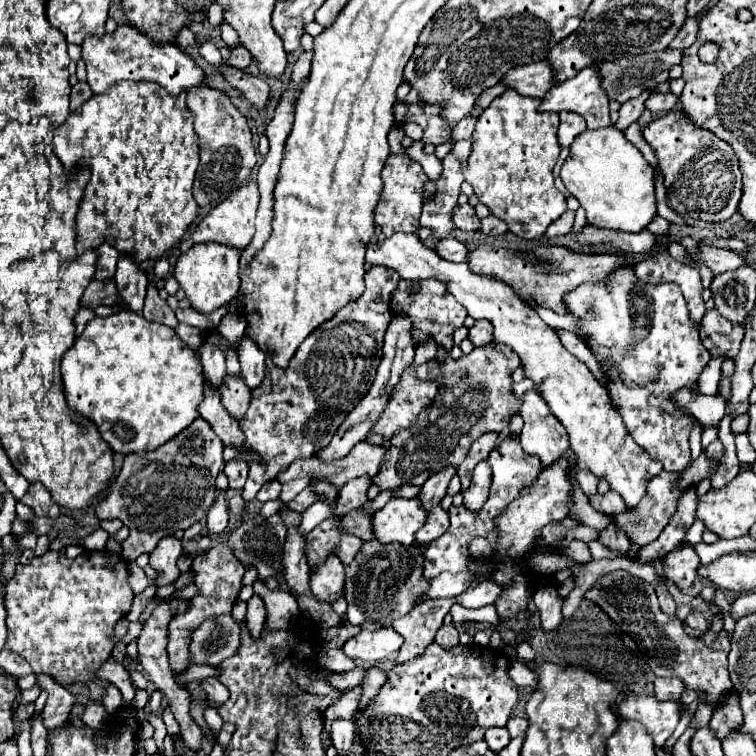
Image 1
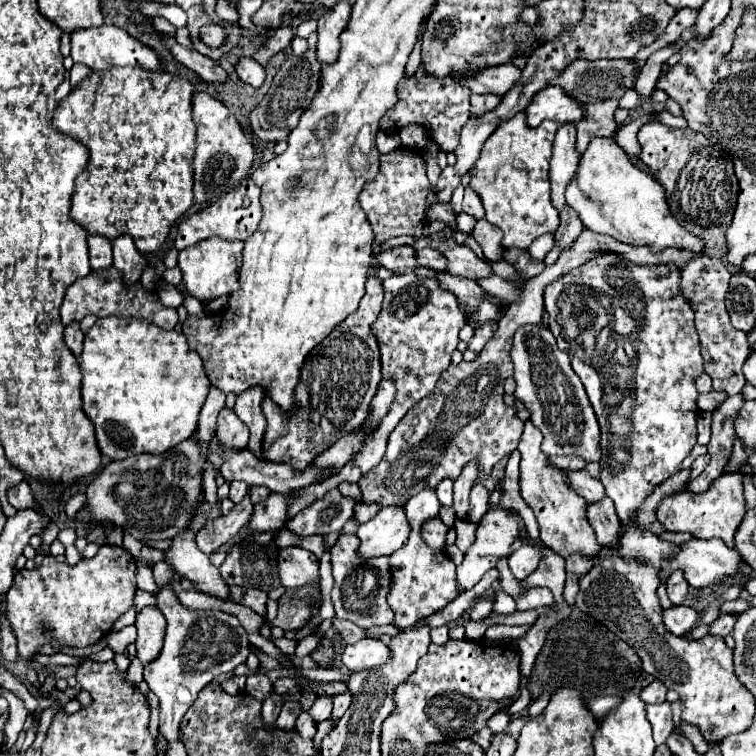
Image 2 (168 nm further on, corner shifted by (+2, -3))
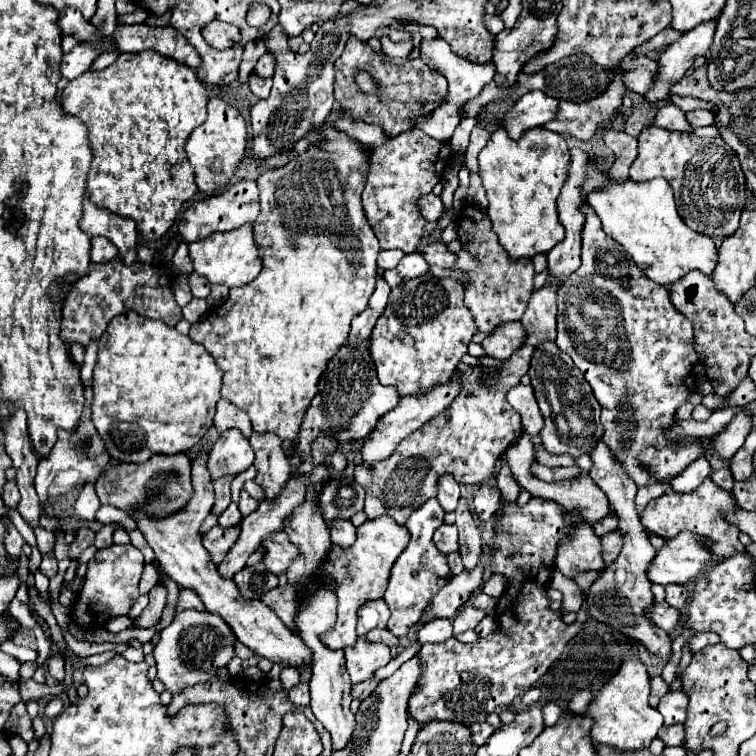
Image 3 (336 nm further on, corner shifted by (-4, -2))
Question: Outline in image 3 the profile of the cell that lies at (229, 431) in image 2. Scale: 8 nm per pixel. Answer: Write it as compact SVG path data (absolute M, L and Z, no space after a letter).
M226 430L214 444L208 456L208 472L212 478L236 476L254 464L254 452L250 442L240 430Z

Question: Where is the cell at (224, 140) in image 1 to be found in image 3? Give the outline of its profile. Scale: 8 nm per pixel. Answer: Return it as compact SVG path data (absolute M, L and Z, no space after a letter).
M212 98L208 102L206 122L200 124L186 140L186 154L194 168L194 178L200 192L218 192L228 184L230 176L246 156L246 142L248 142L248 132L240 112L230 104L226 104L224 100Z

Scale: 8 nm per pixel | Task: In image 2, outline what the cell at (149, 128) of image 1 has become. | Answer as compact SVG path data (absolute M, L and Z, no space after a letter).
M126 67L90 73L90 77L58 105L52 125L90 151L90 161L84 169L86 177L78 177L72 195L72 221L82 225L90 235L102 235L110 241L120 235L130 235L140 253L154 253L160 249L170 227L192 207L192 153L196 149L192 93L194 87L182 77Z

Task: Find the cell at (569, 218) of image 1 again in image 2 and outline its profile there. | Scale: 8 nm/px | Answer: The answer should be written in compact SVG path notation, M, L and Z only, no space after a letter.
M546 233L542 237L538 237L538 241L534 241L534 245L530 245L528 253L532 255L532 259L536 261L544 261L546 253L554 247L554 233Z

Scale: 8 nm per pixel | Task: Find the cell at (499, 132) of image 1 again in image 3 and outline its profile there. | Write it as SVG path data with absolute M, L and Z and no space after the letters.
M498 128L478 156L480 176L488 198L488 216L498 242L508 252L510 260L532 260L536 254L546 254L564 240L564 228L558 222L556 198L568 180L570 152L566 140L558 132L532 128L520 140L508 138Z

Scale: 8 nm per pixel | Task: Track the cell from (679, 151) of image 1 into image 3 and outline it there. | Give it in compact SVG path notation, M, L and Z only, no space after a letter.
M646 126L638 136L638 156L630 166L630 180L646 182L656 176L664 176L668 180L676 196L676 210L692 230L706 236L732 236L736 232L740 214L746 206L746 180L736 152L722 138L698 138L688 132Z

